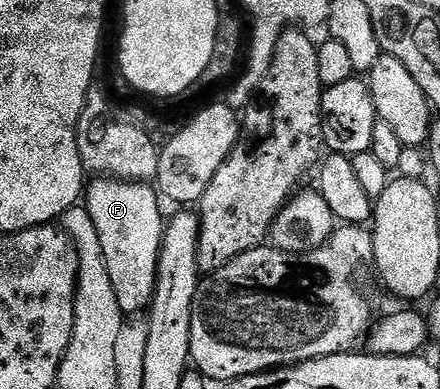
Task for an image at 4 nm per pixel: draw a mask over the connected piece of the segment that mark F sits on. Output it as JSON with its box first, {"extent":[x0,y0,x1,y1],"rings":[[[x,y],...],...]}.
{"extent":[83,177,167,317],"rings":[[[97,177],[86,186],[83,205],[91,213],[91,221],[99,233],[103,261],[107,261],[107,273],[111,276],[121,314],[137,317],[148,312],[157,284],[159,253],[167,222],[166,216],[161,216],[163,203],[156,190],[149,183],[126,183],[124,179]]]}

